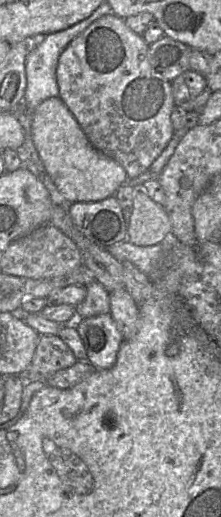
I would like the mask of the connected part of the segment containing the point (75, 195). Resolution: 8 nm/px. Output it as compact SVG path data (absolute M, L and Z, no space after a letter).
M59 96L47 98L35 108L31 121L31 133L46 173L70 203L101 201L115 195L119 187L128 181L125 169L90 143Z

